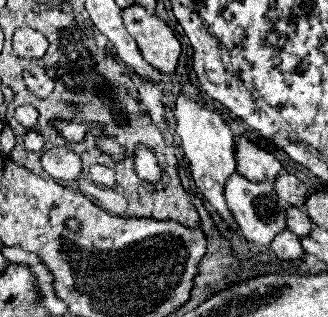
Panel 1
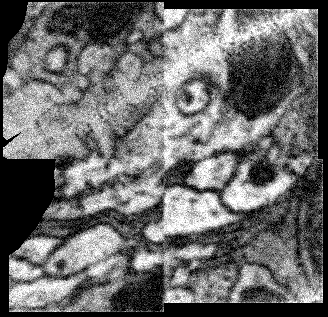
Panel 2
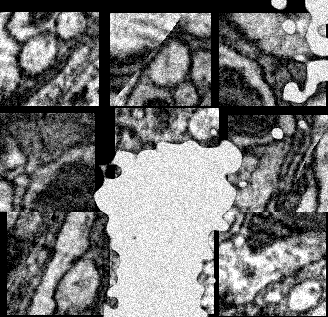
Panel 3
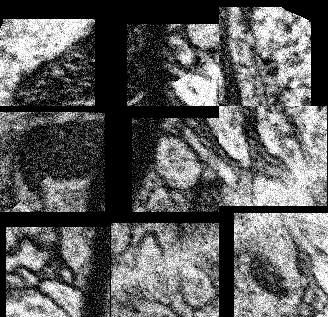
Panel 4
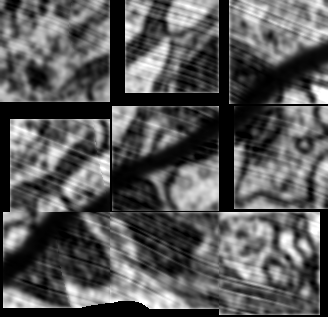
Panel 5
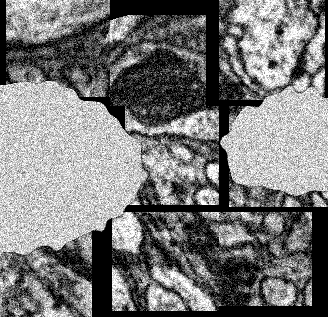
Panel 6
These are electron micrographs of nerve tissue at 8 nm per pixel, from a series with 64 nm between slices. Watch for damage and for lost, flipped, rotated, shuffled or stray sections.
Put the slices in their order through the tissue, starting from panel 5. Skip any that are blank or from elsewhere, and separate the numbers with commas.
5, 4, 2, 1, 6, 3

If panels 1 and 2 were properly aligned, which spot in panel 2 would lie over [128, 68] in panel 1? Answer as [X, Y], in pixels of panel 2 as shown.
[111, 279]

